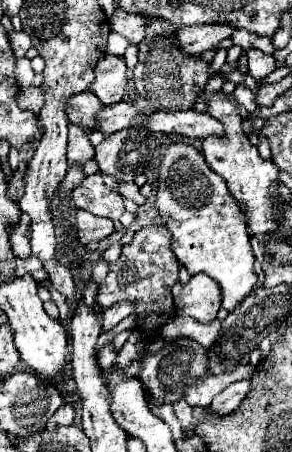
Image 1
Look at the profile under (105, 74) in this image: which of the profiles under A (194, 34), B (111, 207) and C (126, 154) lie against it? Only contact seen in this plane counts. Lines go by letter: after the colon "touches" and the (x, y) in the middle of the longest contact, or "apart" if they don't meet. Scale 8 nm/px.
A: apart
B: apart
C: apart

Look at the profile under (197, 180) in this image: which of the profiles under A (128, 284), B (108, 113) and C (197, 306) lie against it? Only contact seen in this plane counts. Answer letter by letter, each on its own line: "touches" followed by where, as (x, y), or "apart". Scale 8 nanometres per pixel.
A: touches (171, 244)
B: apart
C: touches (214, 281)

